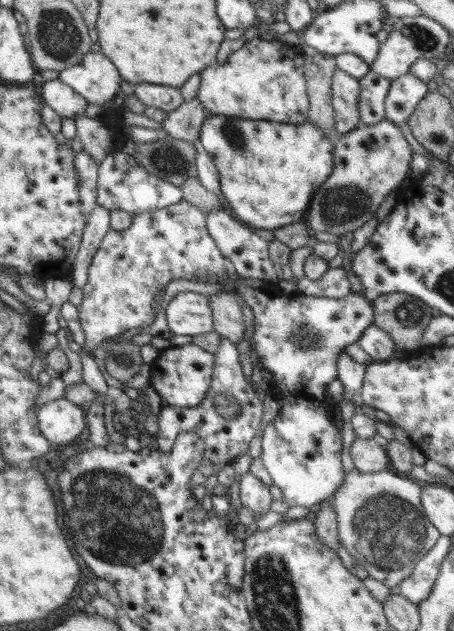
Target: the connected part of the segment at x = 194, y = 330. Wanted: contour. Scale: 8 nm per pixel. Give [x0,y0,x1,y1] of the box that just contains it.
[166,291,213,336]

